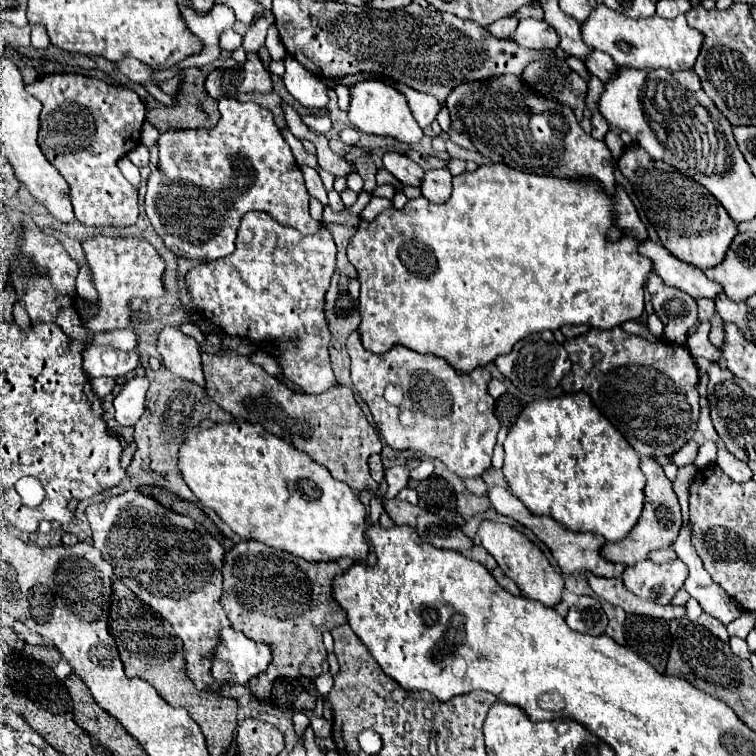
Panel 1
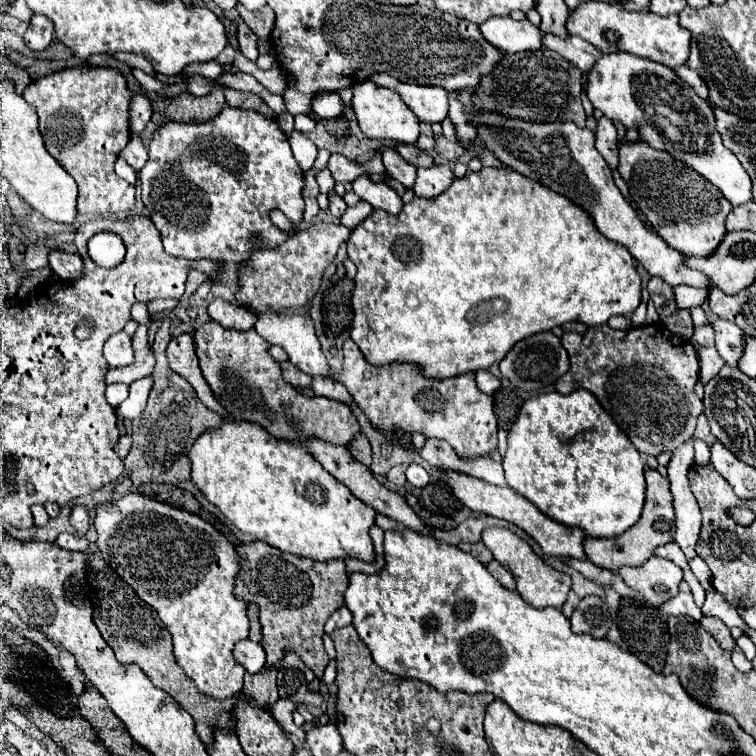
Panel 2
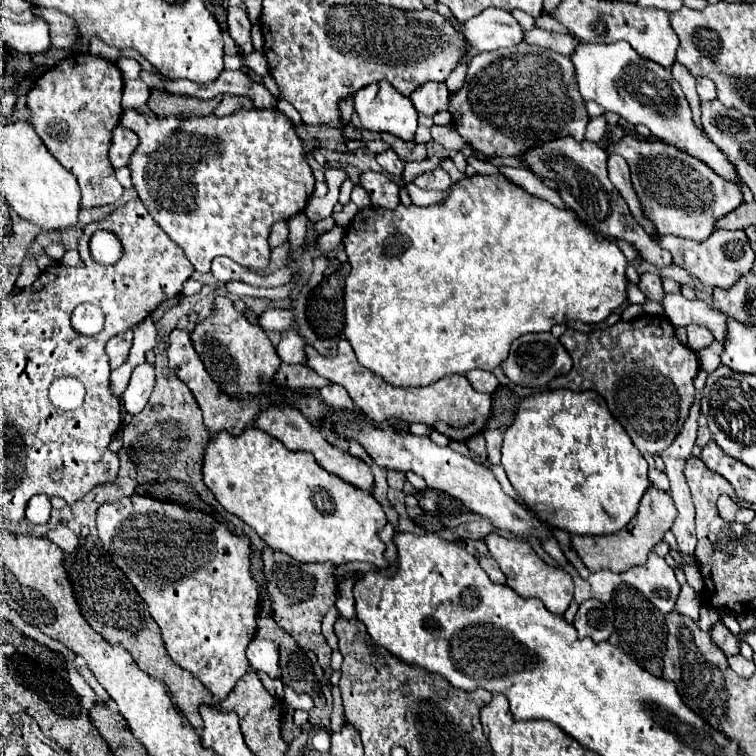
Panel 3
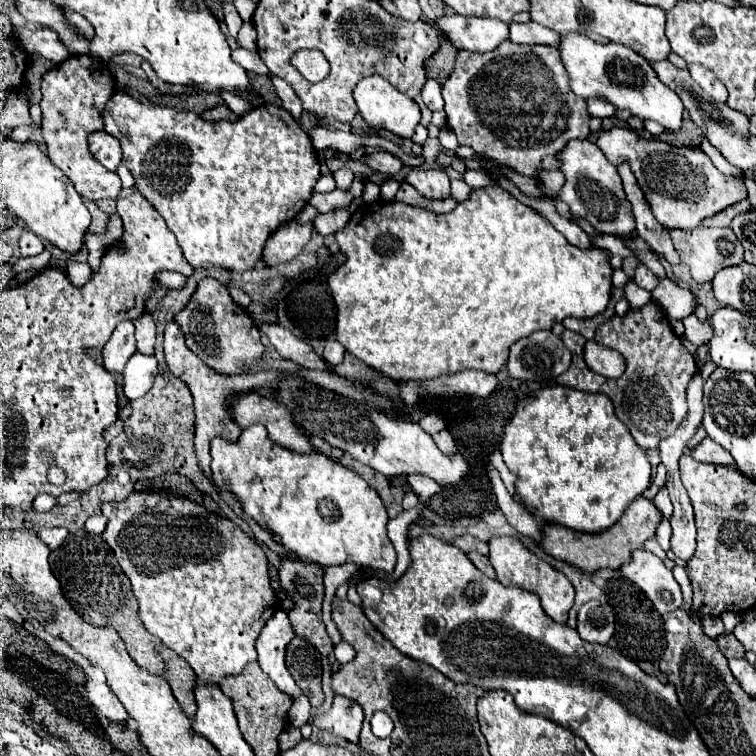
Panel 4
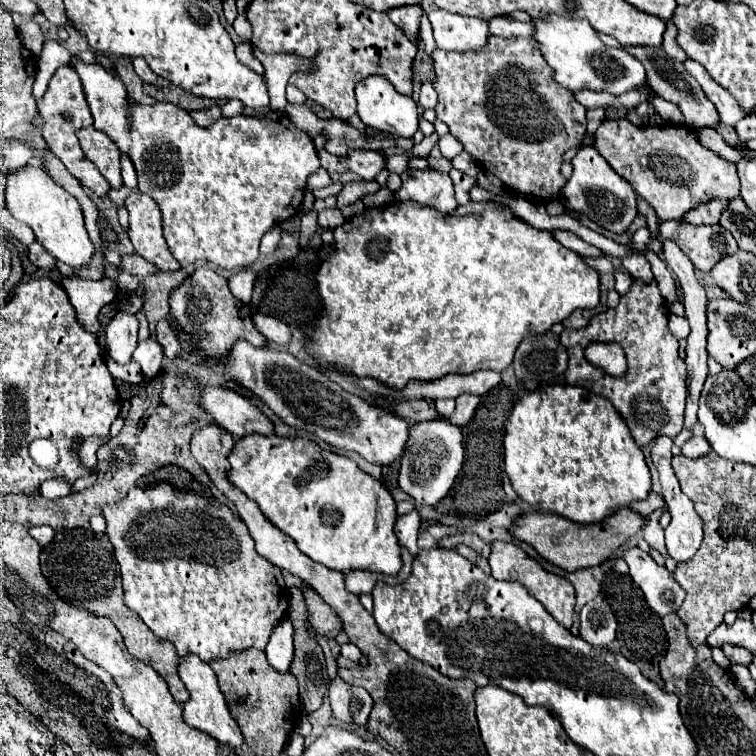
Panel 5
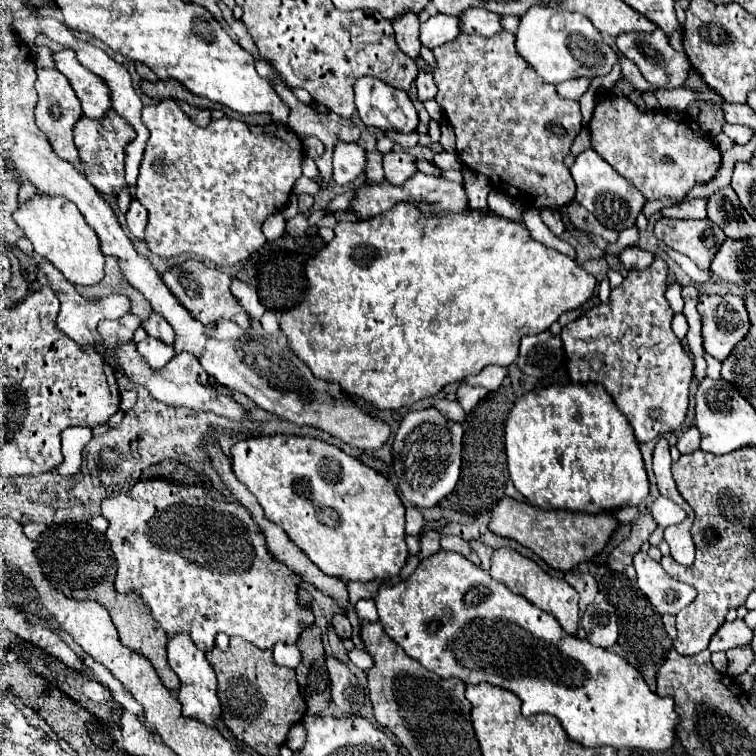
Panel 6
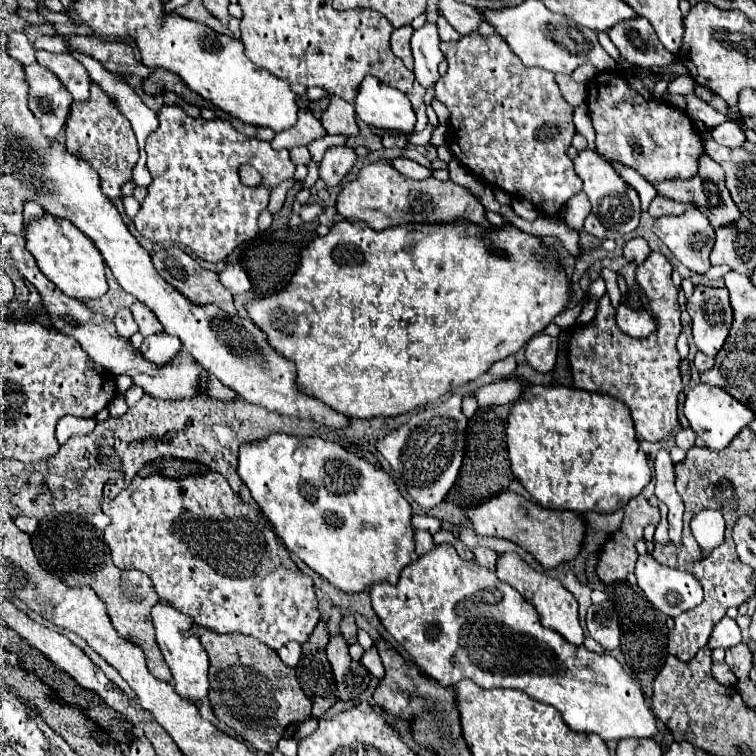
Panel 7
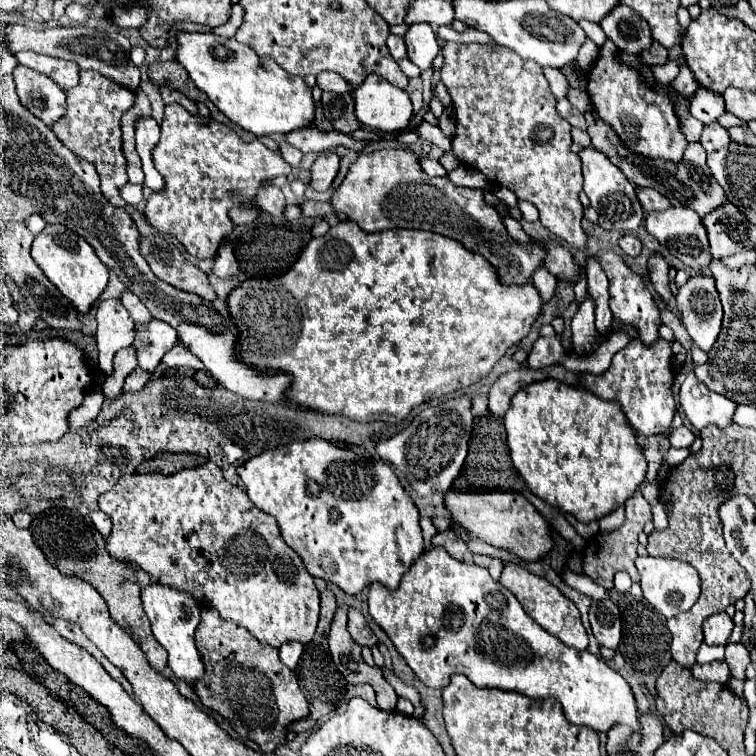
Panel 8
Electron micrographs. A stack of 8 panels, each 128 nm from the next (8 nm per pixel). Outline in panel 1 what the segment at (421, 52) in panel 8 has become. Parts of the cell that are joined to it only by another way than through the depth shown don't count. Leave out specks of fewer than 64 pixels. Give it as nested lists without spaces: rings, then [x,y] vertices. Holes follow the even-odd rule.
[[[520,20],[514,30],[514,42],[522,48],[532,50],[552,50],[558,46],[558,36],[552,26],[544,20]],[[400,84],[398,88],[404,94],[404,98],[408,100],[408,106],[412,110],[416,122],[420,124],[420,128],[428,128],[436,120],[440,108],[442,108],[442,104],[438,102],[438,98],[432,96],[432,94],[416,92],[416,90],[412,90],[412,88],[404,86],[404,84]]]

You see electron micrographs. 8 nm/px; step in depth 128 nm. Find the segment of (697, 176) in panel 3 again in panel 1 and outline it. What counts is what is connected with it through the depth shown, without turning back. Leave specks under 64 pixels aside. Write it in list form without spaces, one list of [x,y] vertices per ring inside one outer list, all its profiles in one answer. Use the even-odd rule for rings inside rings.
[[[630,144],[624,150],[618,160],[618,170],[632,182],[632,188],[640,196],[642,208],[656,228],[664,248],[700,270],[712,268],[724,260],[724,252],[738,230],[724,206],[720,206],[720,202],[704,186],[684,176],[670,164],[650,158],[638,144]]]

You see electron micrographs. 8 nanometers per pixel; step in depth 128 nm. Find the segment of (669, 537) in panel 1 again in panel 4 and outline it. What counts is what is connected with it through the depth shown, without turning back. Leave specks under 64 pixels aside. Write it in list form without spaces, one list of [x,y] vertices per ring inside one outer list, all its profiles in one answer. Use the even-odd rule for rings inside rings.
[[[638,496],[626,508],[624,516],[612,528],[608,528],[604,532],[584,534],[584,532],[576,532],[576,530],[570,530],[566,526],[560,526],[560,524],[544,524],[542,540],[538,542],[538,546],[546,554],[550,554],[558,560],[564,560],[572,566],[578,566],[584,572],[596,572],[602,568],[620,568],[622,564],[626,564],[630,560],[632,550],[640,548],[648,538],[652,538],[656,534],[660,520],[662,520],[662,514],[654,506],[654,502]]]

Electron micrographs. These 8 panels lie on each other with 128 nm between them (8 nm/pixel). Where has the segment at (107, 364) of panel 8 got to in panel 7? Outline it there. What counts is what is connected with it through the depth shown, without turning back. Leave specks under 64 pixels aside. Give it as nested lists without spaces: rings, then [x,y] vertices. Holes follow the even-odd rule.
[[[120,308],[112,322],[114,322],[114,326],[116,326],[116,330],[118,330],[118,334],[122,338],[130,338],[134,332],[138,332],[138,324],[134,322],[134,318],[132,318],[128,308]]]

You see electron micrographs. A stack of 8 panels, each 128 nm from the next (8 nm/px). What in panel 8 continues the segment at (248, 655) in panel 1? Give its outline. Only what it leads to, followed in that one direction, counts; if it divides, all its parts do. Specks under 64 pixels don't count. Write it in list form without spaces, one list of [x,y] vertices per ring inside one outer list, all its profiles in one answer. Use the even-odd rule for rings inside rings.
[[[286,642],[280,646],[280,660],[288,668],[294,668],[302,656],[302,650],[304,650],[304,646],[300,642]]]

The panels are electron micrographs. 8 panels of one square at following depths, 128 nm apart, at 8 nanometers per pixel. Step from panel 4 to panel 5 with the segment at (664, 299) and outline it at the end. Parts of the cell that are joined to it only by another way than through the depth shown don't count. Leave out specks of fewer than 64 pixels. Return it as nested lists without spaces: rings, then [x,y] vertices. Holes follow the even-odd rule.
[[[642,252],[650,266],[652,266],[652,272],[654,272],[654,278],[658,280],[658,288],[662,292],[662,296],[666,298],[666,302],[674,302],[678,300],[678,294],[676,294],[676,284],[674,284],[674,278],[672,278],[672,272],[666,268],[666,264],[658,258],[656,252]]]

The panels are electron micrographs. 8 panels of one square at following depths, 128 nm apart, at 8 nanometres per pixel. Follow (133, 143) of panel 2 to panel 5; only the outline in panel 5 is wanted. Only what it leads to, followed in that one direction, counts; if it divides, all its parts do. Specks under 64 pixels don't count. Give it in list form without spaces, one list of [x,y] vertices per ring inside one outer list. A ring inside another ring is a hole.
[[[88,126],[76,132],[80,148],[84,150],[86,158],[100,170],[100,174],[108,180],[110,188],[122,186],[120,176],[120,150],[118,146],[100,130]]]

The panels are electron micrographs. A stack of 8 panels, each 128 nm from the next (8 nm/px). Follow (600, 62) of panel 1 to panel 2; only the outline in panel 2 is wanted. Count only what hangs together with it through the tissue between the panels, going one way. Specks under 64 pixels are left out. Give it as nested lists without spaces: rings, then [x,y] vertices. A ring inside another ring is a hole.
[[[544,34],[542,36],[542,46],[558,52],[560,56],[570,60],[580,70],[588,68],[588,64],[592,64],[592,60],[596,60],[596,56],[600,56],[598,48],[594,48],[586,40],[582,40],[578,36],[572,36],[572,34],[568,34],[566,38],[560,38],[560,36],[554,36],[554,34]]]

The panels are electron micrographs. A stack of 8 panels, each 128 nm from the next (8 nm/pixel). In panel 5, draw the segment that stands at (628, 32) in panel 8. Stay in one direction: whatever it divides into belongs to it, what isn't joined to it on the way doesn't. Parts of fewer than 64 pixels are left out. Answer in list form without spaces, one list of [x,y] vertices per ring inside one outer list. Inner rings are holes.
[[[628,46],[628,52],[640,60],[646,68],[646,84],[664,100],[676,104],[682,114],[684,114],[684,122],[690,126],[690,128],[704,128],[704,126],[712,126],[714,122],[720,120],[720,116],[716,116],[716,108],[714,104],[706,98],[706,94],[702,92],[700,84],[696,82],[694,76],[690,76],[684,68],[682,62],[670,58],[664,48],[654,48],[654,46]]]

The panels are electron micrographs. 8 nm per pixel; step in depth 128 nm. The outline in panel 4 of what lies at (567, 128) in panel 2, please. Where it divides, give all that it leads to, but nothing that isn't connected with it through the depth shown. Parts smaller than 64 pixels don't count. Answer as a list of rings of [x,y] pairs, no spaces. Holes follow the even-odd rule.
[[[570,140],[558,158],[562,160],[562,172],[566,176],[566,184],[558,192],[558,198],[570,206],[572,214],[586,218],[596,230],[604,234],[632,234],[632,206],[626,202],[628,198],[616,168],[606,160],[600,148],[588,140]]]

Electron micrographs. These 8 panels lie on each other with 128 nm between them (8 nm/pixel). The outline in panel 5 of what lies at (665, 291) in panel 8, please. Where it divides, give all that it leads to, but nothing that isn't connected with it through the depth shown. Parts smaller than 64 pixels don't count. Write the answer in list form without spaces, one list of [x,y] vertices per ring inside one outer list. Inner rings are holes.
[[[632,278],[630,290],[620,296],[620,304],[616,308],[592,316],[586,328],[564,330],[560,334],[568,352],[568,370],[564,374],[566,382],[608,398],[628,424],[638,446],[650,444],[656,436],[674,438],[684,426],[686,364],[684,358],[680,358],[678,340],[668,330],[668,314],[666,300],[658,290],[656,280],[644,282],[640,278]],[[594,342],[616,342],[622,346],[628,364],[624,376],[614,378],[586,360],[584,350]]]

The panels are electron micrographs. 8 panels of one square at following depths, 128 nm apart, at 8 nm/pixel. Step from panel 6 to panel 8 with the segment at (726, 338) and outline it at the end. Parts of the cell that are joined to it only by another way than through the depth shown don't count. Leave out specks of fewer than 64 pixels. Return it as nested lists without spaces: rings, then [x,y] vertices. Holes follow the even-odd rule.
[[[692,276],[678,288],[676,306],[692,342],[708,352],[722,326],[722,304],[712,276]]]

